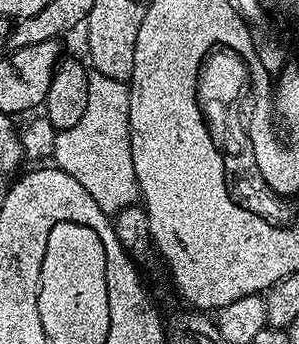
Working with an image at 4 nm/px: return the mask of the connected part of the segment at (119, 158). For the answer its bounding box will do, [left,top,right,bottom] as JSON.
[54,72,141,214]

